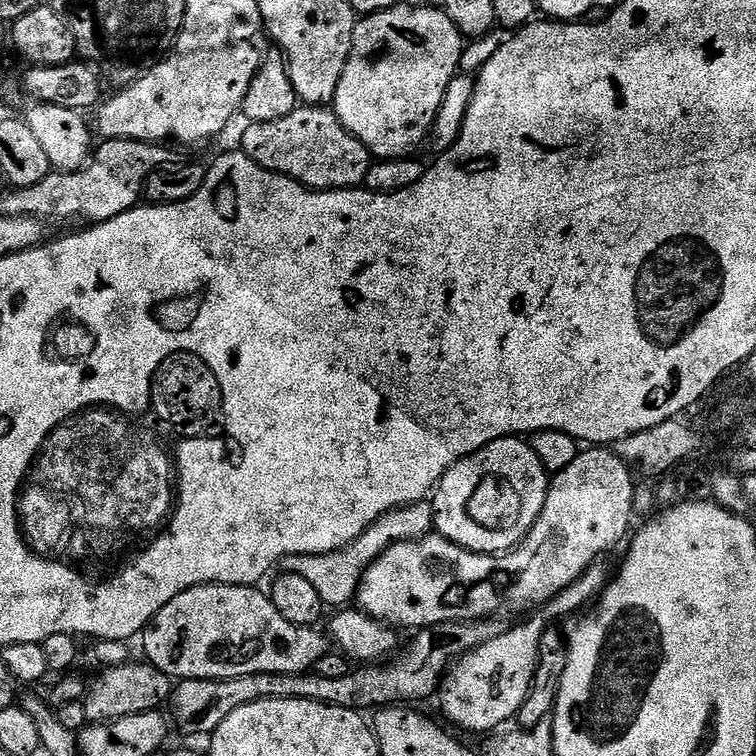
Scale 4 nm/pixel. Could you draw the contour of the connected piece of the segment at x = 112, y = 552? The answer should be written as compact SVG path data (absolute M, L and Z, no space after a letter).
M94 402L73 410L51 426L15 494L19 537L36 555L63 558L85 573L108 574L110 560L98 556L114 556L114 566L119 569L145 541L161 531L180 499L180 478L174 463L176 444L168 432L158 432L152 414L140 418L139 413L140 410Z

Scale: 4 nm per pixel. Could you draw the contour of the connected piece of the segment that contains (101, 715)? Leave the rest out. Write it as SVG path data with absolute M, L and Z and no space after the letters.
M129 662L119 664L117 668L106 668L99 673L96 681L91 681L82 701L86 710L88 724L111 724L127 716L137 716L143 712L155 712L163 709L164 703L174 696L174 680L165 672L159 672L153 664Z

